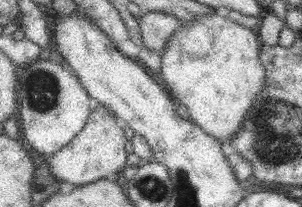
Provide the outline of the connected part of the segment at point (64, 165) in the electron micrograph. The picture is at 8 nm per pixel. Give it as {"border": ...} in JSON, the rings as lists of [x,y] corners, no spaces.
{"border":[[[94,105],[83,130],[77,133],[69,144],[57,150],[49,158],[51,174],[63,182],[74,184],[75,187],[87,185],[99,179],[116,178],[118,172],[127,167],[128,153],[125,150],[125,143],[128,138],[125,136],[124,127],[125,125],[105,107]]]}

